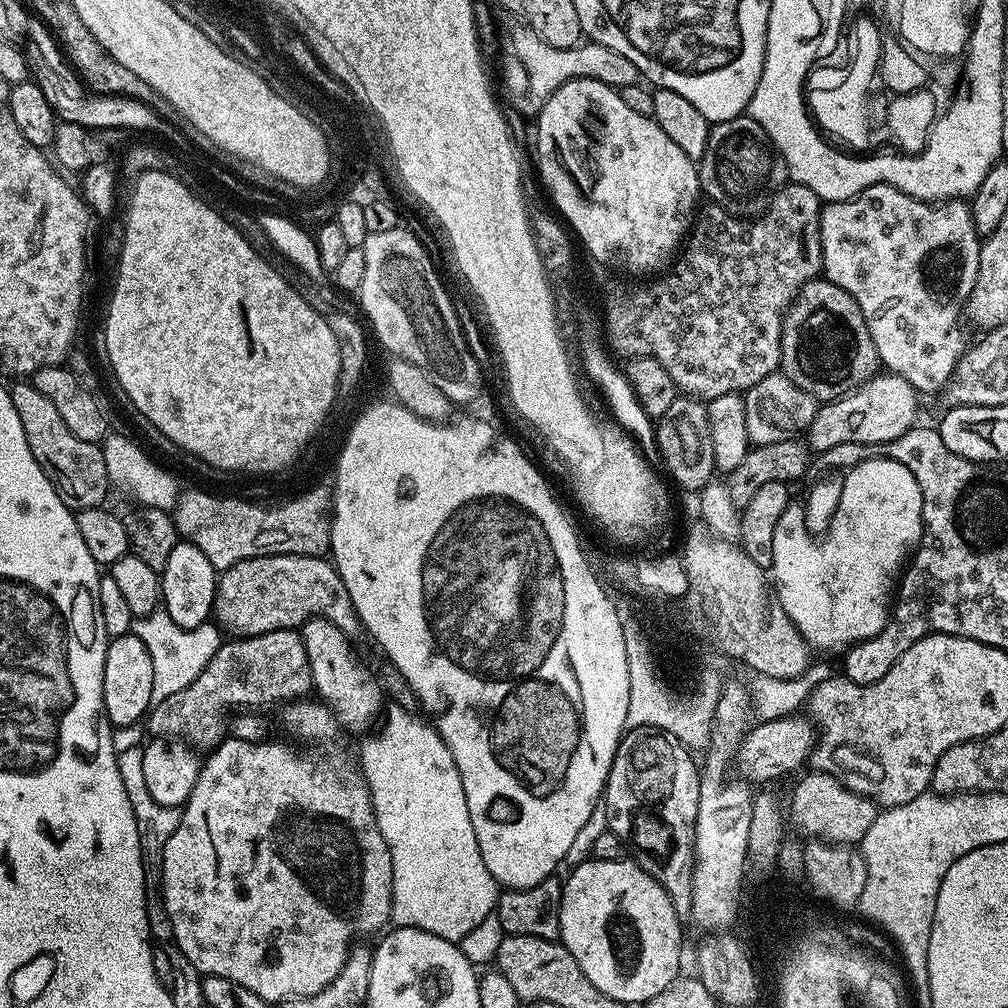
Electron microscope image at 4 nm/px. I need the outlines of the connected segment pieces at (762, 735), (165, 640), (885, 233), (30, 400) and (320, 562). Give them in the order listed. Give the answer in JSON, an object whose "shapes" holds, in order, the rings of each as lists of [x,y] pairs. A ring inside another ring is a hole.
{"shapes":[[[[803,715],[783,716],[779,720],[760,720],[745,731],[740,745],[736,747],[734,766],[740,771],[739,779],[752,786],[764,786],[767,780],[776,780],[809,759],[814,746],[814,730]]],[[[163,610],[151,612],[149,616],[135,617],[131,635],[142,638],[146,650],[150,650],[150,662],[154,662],[154,691],[150,693],[153,706],[166,702],[166,698],[170,698],[170,694],[178,694],[178,690],[186,690],[186,686],[190,686],[190,682],[206,670],[210,658],[214,658],[222,643],[221,629],[215,623],[183,628]]],[[[875,184],[866,190],[859,192],[854,198],[849,200],[834,200],[825,203],[820,210],[820,241],[822,242],[822,265],[823,279],[834,282],[846,294],[858,302],[862,314],[866,318],[866,326],[870,330],[870,338],[874,338],[876,352],[880,356],[881,365],[891,375],[906,378],[910,386],[916,389],[917,393],[936,392],[947,385],[952,377],[952,372],[956,368],[956,363],[960,361],[962,345],[960,340],[952,331],[956,328],[960,316],[962,320],[962,309],[967,305],[968,296],[974,290],[978,270],[980,269],[980,254],[982,251],[982,238],[976,232],[976,227],[972,221],[972,209],[963,199],[949,200],[947,202],[929,202],[927,200],[915,200],[910,194],[898,190],[889,184]]],[[[16,382],[10,391],[14,410],[18,410],[18,419],[22,421],[22,430],[26,430],[26,442],[30,442],[30,454],[42,466],[46,478],[56,487],[56,492],[62,498],[67,508],[98,508],[105,503],[108,496],[110,481],[106,470],[106,458],[100,444],[82,442],[78,434],[66,426],[58,410],[45,398],[31,382]]],[[[259,556],[238,562],[219,573],[214,620],[225,633],[232,632],[228,634],[233,637],[257,636],[283,628],[296,630],[307,620],[321,618],[334,622],[334,626],[338,626],[338,630],[342,630],[350,638],[355,637],[355,632],[362,628],[354,610],[354,602],[350,602],[350,594],[342,578],[327,559],[318,556]]]]}

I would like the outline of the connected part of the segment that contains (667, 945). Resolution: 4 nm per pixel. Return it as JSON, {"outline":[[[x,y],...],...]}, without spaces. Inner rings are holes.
{"outline":[[[588,858],[583,864],[575,865],[570,872],[572,873],[569,874],[568,881],[565,879],[562,884],[564,893],[560,899],[560,940],[566,946],[566,950],[570,950],[570,954],[574,954],[574,962],[578,962],[578,966],[582,966],[582,974],[586,974],[586,978],[590,978],[590,982],[594,982],[594,986],[598,986],[598,990],[602,990],[602,994],[606,994],[618,1002],[626,1002],[629,1006],[643,1006],[647,1000],[654,998],[654,994],[662,994],[662,990],[670,987],[681,975],[680,924],[682,924],[682,918],[674,910],[663,886],[656,881],[655,876],[641,868],[632,858],[622,860]]]}

